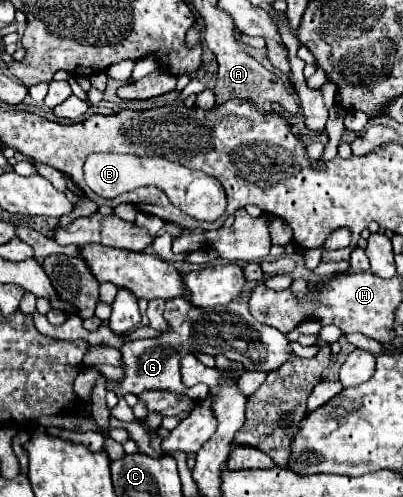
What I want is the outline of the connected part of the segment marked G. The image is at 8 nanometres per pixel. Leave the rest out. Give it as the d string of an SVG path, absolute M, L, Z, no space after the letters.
M174 298L166 302L164 318L168 322L168 332L160 332L156 338L144 338L126 342L120 352L124 360L124 380L120 384L110 384L108 388L114 390L118 396L128 392L140 394L146 390L168 390L174 394L186 395L193 400L204 400L209 394L205 384L197 384L186 388L180 379L180 360L186 354L210 354L222 352L230 360L238 360L244 364L246 370L264 370L272 372L284 364L288 352L292 350L288 344L286 334L278 332L272 326L260 324L256 318L250 316L248 304L234 300L224 308L200 308L188 302L188 298Z

